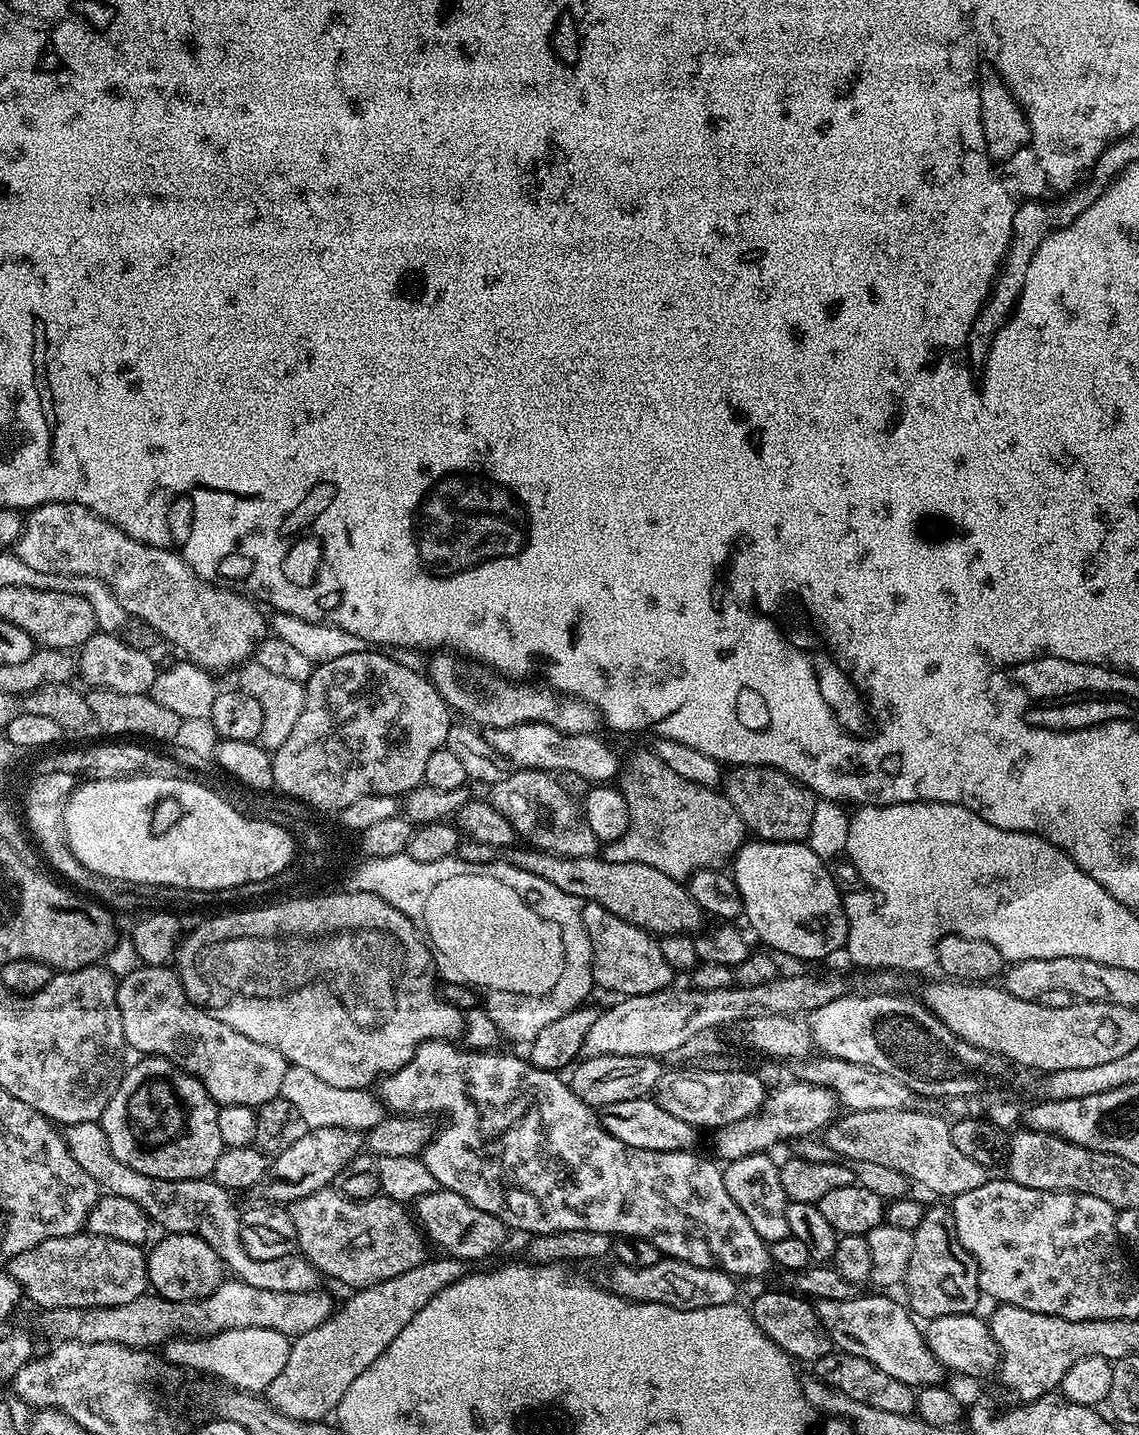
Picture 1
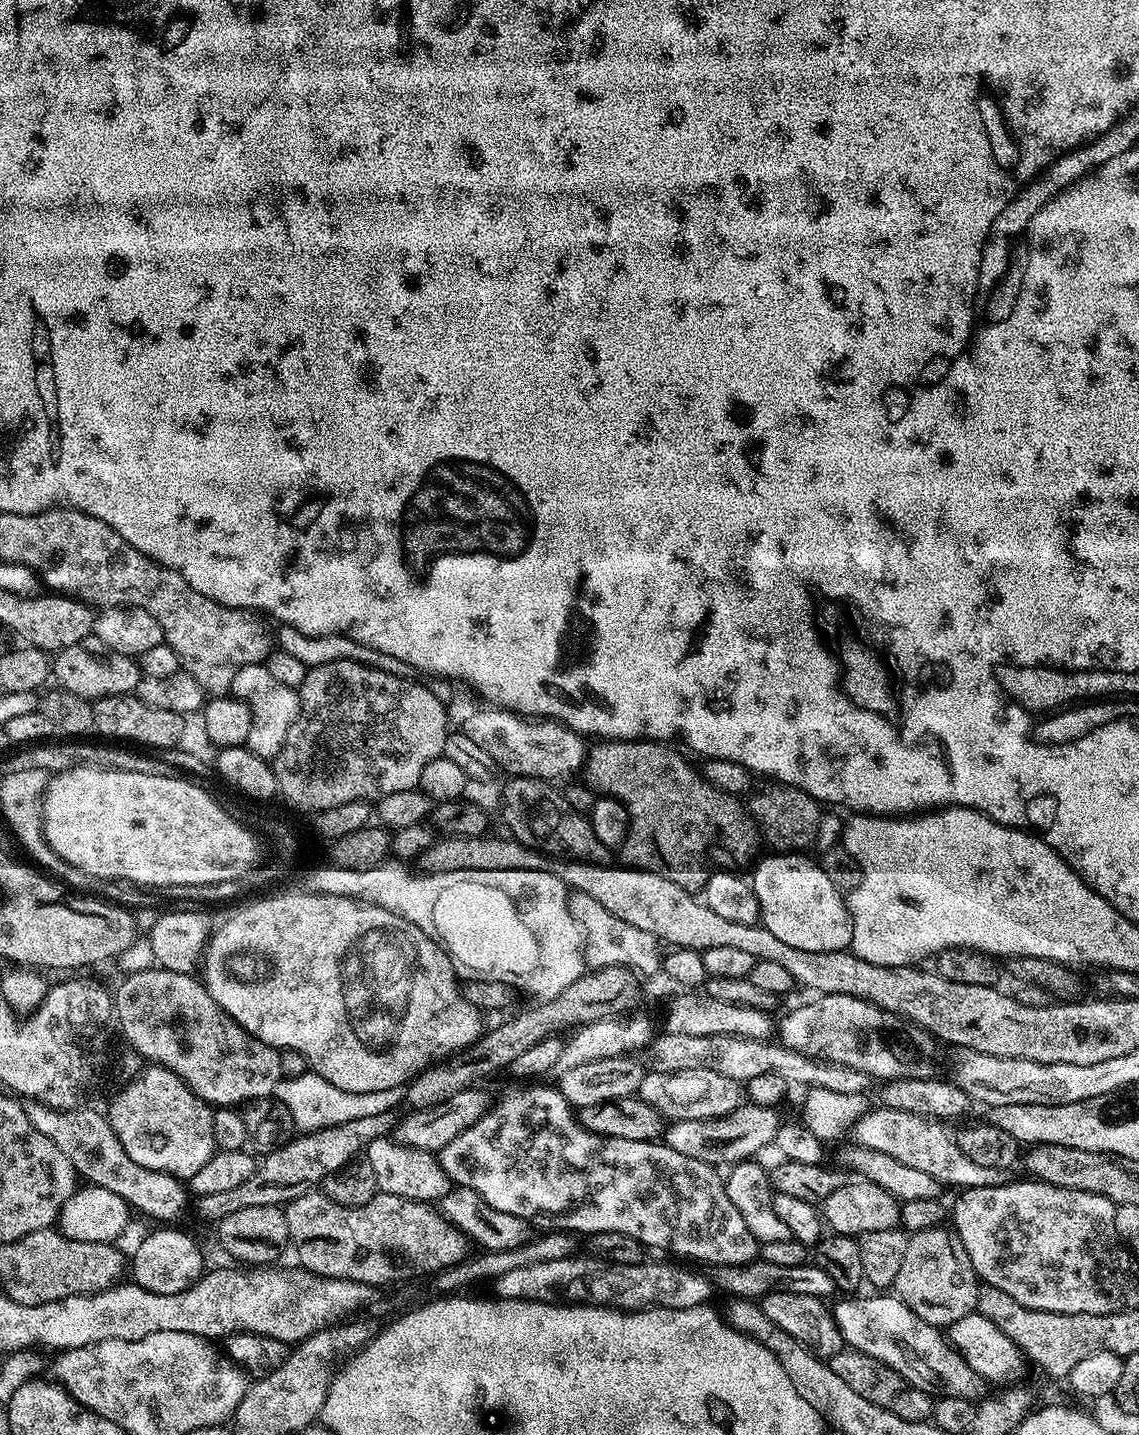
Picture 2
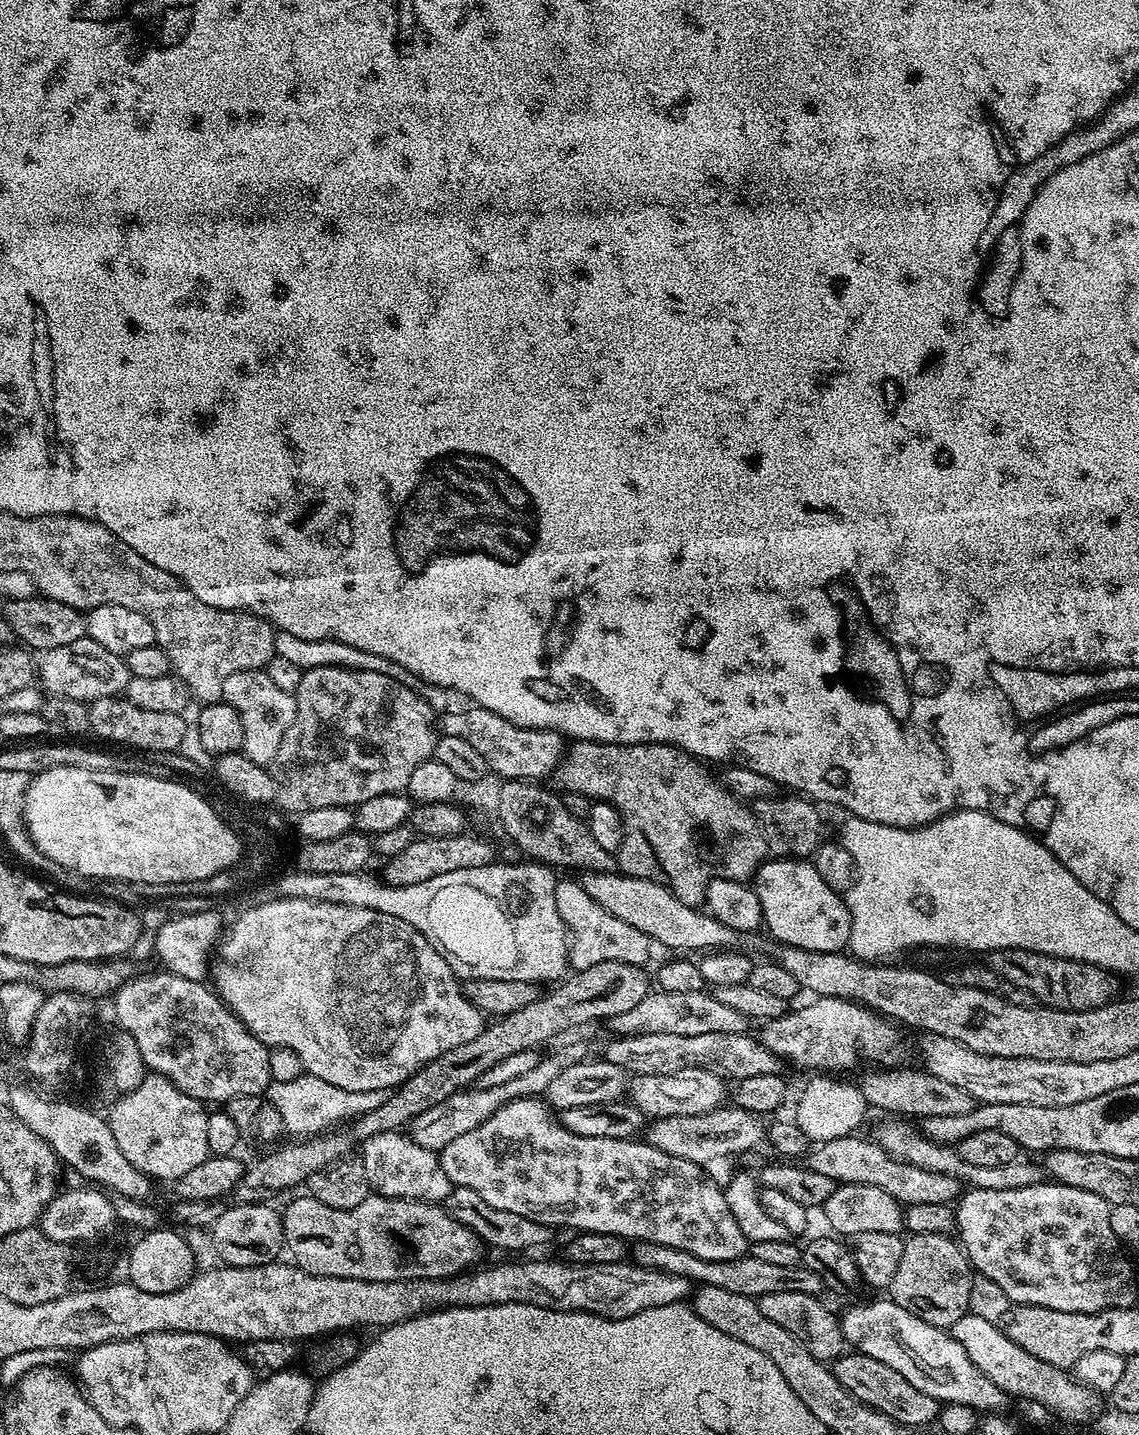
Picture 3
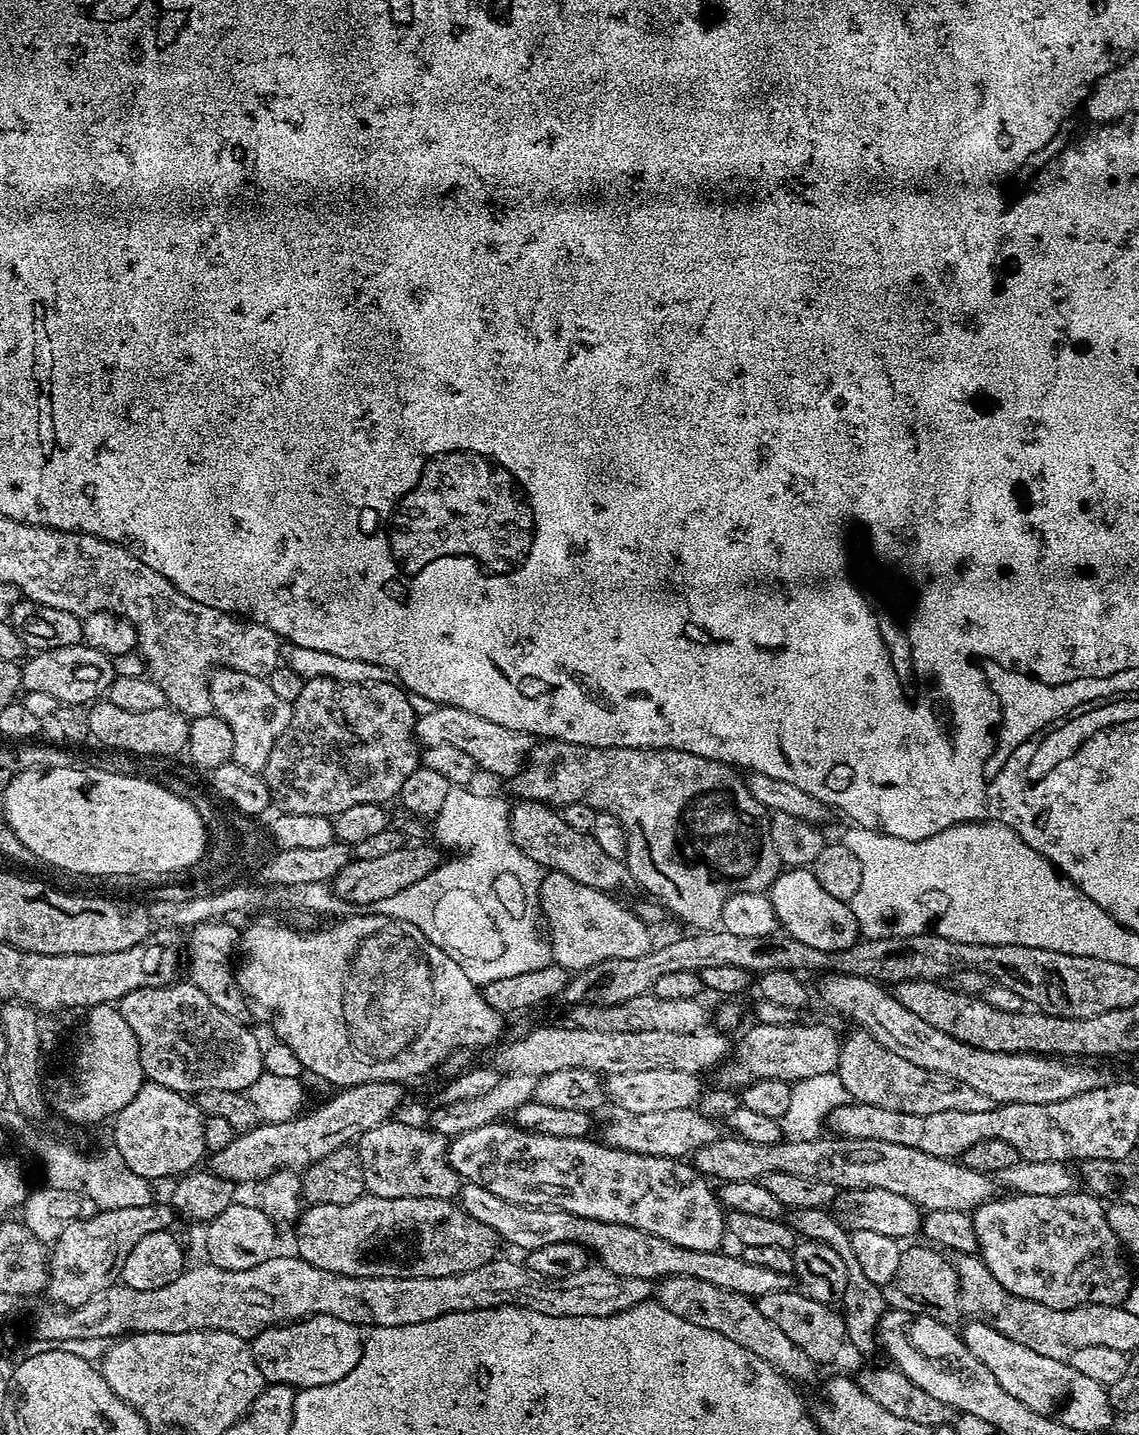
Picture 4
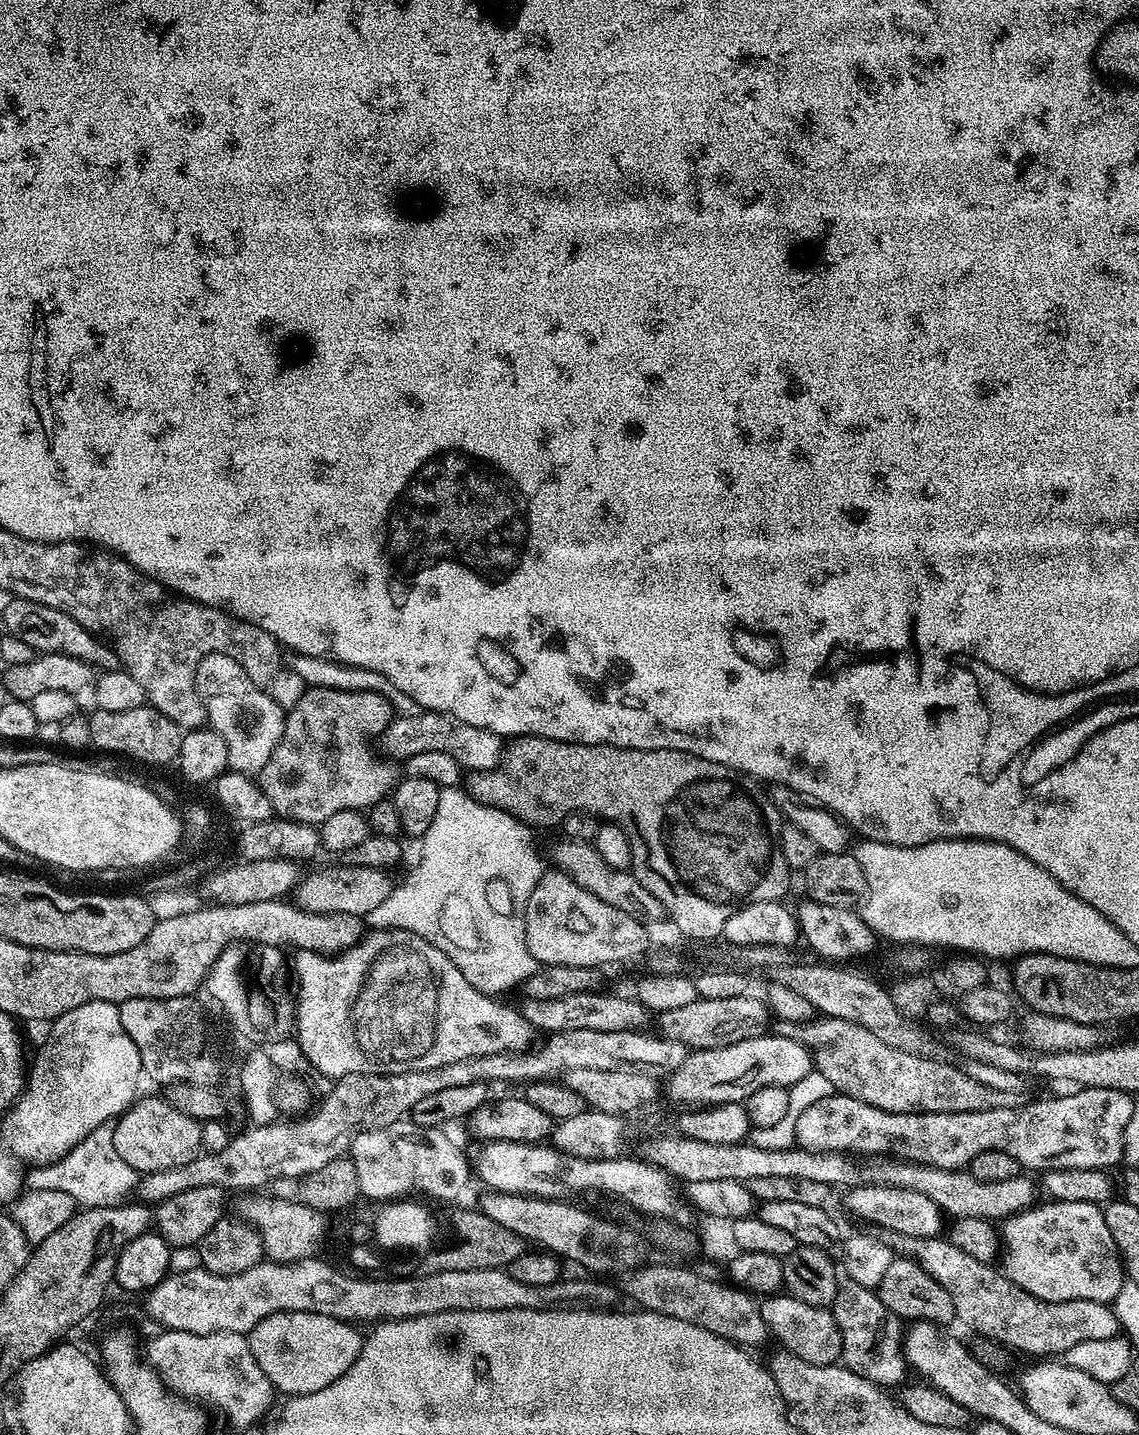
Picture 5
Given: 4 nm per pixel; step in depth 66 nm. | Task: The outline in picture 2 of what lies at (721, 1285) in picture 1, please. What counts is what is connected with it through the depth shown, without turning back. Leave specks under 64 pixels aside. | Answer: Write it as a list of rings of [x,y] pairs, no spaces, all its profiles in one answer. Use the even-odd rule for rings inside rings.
[[[577,1254],[571,1256],[570,1258],[562,1258],[559,1262],[540,1262],[538,1266],[522,1266],[519,1270],[510,1270],[507,1274],[502,1274],[500,1279],[495,1281],[494,1288],[497,1288],[497,1292],[501,1299],[506,1300],[546,1300],[549,1302],[556,1302],[563,1298],[565,1301],[573,1303],[584,1303],[584,1304],[599,1304],[602,1308],[619,1308],[621,1312],[641,1312],[644,1308],[669,1308],[670,1310],[686,1310],[687,1308],[699,1308],[701,1306],[707,1305],[708,1300],[714,1293],[714,1284],[707,1275],[704,1276],[700,1272],[691,1272],[688,1267],[680,1262],[672,1262],[676,1264],[651,1264],[651,1262],[645,1262],[639,1264],[638,1266],[622,1266],[621,1264],[615,1264],[609,1260],[603,1258],[597,1258],[595,1255],[589,1254],[589,1256],[584,1256],[585,1254]]]

